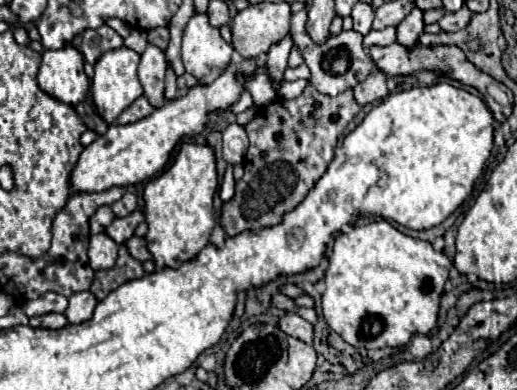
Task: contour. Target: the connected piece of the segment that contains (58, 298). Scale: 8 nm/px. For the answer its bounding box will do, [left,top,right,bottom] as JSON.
[21,292,67,318]

